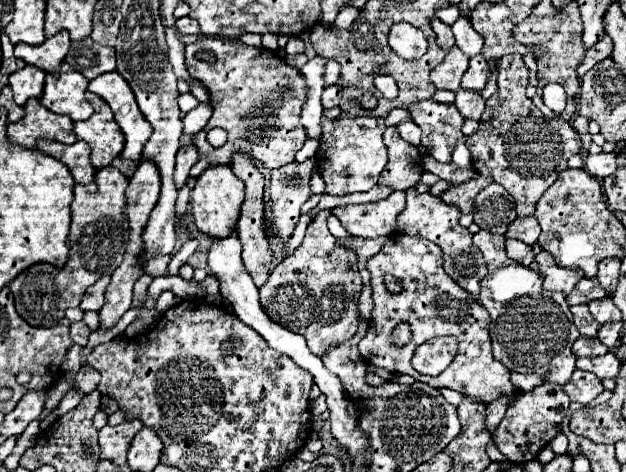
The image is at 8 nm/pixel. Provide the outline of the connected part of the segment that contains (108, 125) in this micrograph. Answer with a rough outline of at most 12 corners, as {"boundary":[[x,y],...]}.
{"boundary":[[85,92],[93,116],[75,124],[91,146],[91,164],[105,168],[123,150],[111,108]]}

